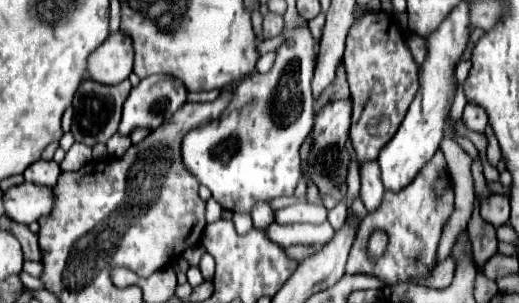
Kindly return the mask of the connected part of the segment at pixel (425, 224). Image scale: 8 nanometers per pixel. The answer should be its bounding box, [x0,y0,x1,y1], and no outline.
[347,150,453,284]

